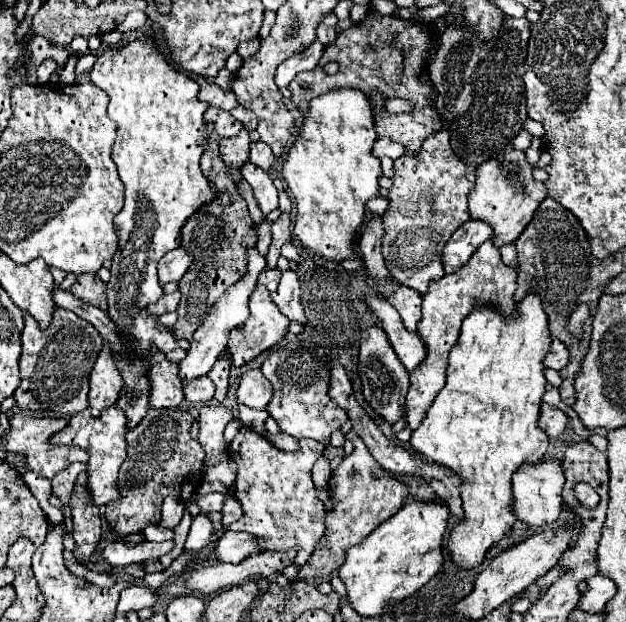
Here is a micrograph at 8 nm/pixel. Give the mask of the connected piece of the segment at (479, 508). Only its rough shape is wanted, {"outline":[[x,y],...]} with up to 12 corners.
{"outline":[[539,291],[479,303],[411,435],[461,477],[453,561],[515,523],[551,347]]}

